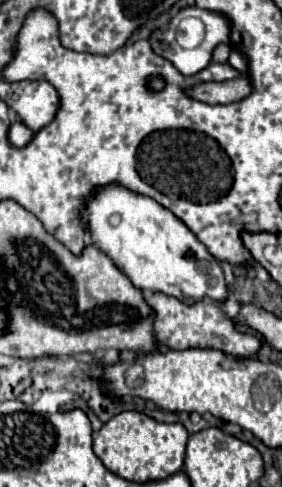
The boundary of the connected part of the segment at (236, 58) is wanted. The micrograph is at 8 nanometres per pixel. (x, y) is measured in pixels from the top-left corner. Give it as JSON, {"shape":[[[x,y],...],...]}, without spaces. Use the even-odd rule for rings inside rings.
{"shape":[[[237,50],[231,52],[231,56],[229,56],[229,64],[231,64],[233,68],[237,68],[241,74],[247,74],[247,70],[249,70],[247,58],[245,58],[241,52],[237,52]]]}

